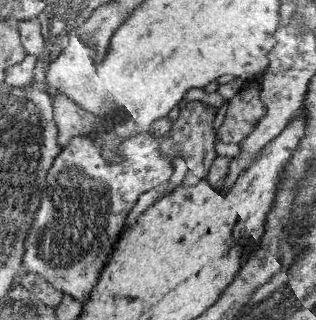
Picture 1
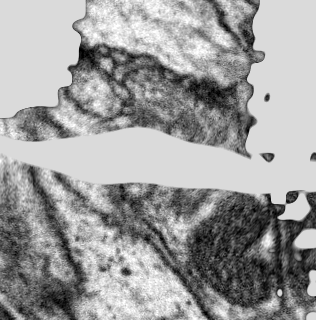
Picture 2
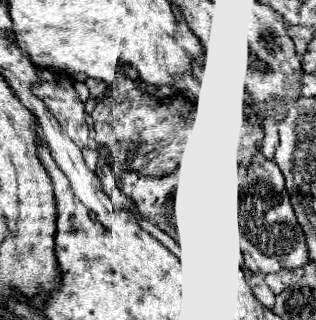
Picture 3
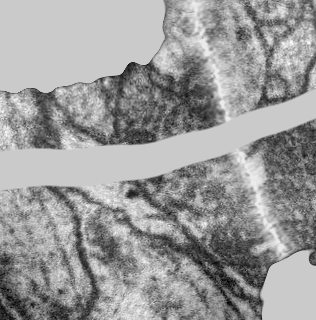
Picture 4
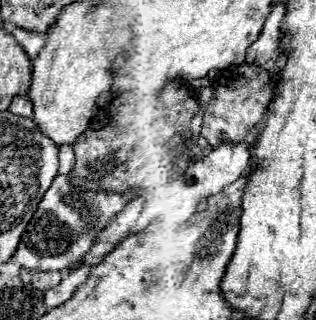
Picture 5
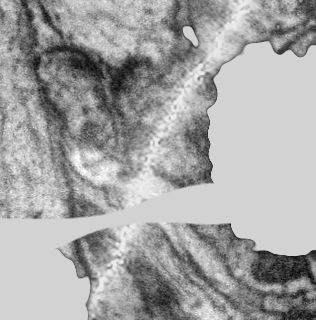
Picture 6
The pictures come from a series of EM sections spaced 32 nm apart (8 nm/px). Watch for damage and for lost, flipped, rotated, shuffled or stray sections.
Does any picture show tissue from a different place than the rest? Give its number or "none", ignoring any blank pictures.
none

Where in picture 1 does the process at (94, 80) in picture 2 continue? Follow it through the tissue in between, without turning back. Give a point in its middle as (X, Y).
(244, 112)

